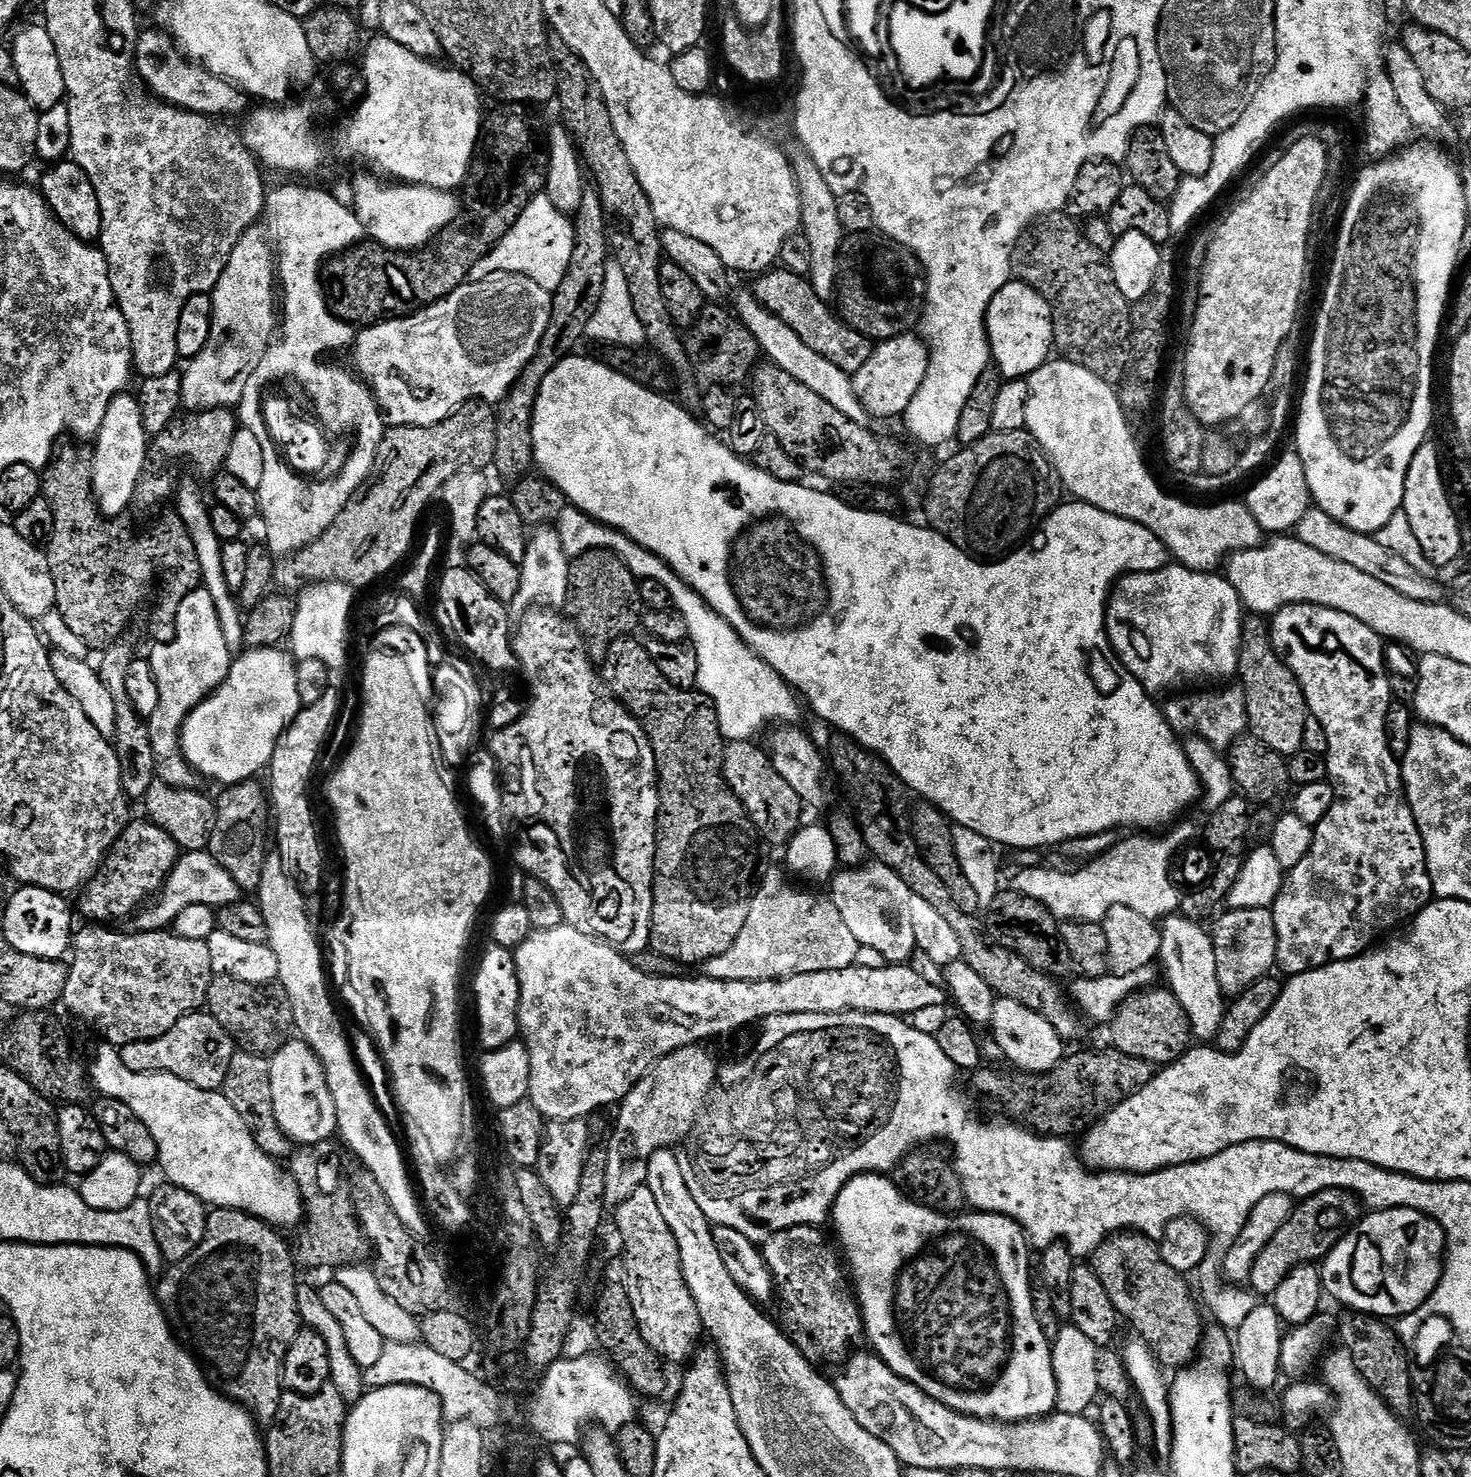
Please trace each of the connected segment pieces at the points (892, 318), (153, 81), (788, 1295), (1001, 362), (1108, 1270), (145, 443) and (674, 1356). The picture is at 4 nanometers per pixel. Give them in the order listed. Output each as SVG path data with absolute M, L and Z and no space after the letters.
M868 232L845 235L837 260L839 279L835 287L834 304L845 324L869 340L879 342L911 333L919 325L920 317L924 315L924 298L929 295L930 289L919 258L909 248L894 243L883 234L875 235L871 236Z
M143 29L137 35L134 68L139 79L141 81L144 79L149 84L147 87L161 101L186 109L188 112L202 113L213 118L226 118L228 114L242 113L248 106L247 93L233 85L231 81L214 76L200 65L182 58L171 33L165 29L146 31Z
M803 1224L787 1228L781 1232L774 1232L769 1240L765 1240L762 1245L764 1261L768 1263L768 1268L772 1271L772 1283L778 1293L778 1300L784 1303L784 1308L788 1311L788 1316L805 1332L812 1336L812 1340L824 1352L829 1352L832 1356L849 1355L852 1343L865 1331L864 1321L858 1297L846 1275L845 1265L842 1263L842 1256L834 1247L833 1241L820 1233L819 1227Z
M1010 282L998 290L986 313L986 327L992 360L995 367L1000 369L1001 377L1009 380L1027 378L1048 363L1053 355L1052 308L1046 298L1029 284Z
M1125 1230L1109 1236L1101 1243L1097 1252L1091 1253L1091 1267L1102 1278L1106 1286L1106 1294L1110 1294L1110 1302L1114 1302L1117 1313L1136 1324L1135 1332L1139 1339L1145 1340L1152 1349L1157 1360L1168 1370L1179 1370L1188 1367L1196 1359L1200 1351L1200 1341L1204 1338L1205 1321L1200 1321L1201 1305L1194 1295L1193 1289L1188 1286L1185 1277L1175 1272L1162 1258L1160 1245L1151 1236L1144 1236L1141 1232Z
M121 394L112 400L109 413L94 440L96 456L92 460L92 489L100 511L108 518L120 518L138 496L140 476L148 463L150 437L142 422L142 410L135 395Z
M648 1186L636 1188L629 1196L623 1197L619 1204L616 1228L620 1231L621 1242L624 1243L622 1259L628 1265L628 1293L642 1338L646 1338L648 1345L657 1349L665 1361L673 1360L676 1364L687 1365L697 1351L696 1338L702 1333L702 1321L698 1306L686 1284L678 1242L658 1206L658 1198L653 1189L648 1189Z

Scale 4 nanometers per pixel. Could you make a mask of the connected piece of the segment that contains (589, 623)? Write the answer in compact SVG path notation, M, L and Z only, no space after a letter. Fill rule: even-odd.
M590 549L569 566L566 612L572 615L582 635L594 651L603 653L615 640L627 637L642 624L640 585L622 558L606 549Z

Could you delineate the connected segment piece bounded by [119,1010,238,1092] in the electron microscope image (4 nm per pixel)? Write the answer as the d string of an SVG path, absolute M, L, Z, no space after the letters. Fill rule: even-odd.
M207 1011L191 1012L166 1034L153 1040L134 1042L119 1049L124 1065L135 1072L165 1072L174 1074L202 1090L223 1089L230 1062L236 1057L238 1045L225 1028Z

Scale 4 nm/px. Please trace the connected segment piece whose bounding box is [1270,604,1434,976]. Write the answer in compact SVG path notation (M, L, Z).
M1292 604L1288 608L1280 609L1271 617L1270 635L1273 648L1287 659L1289 668L1296 675L1296 681L1304 687L1304 697L1308 700L1309 713L1316 715L1318 721L1322 722L1326 728L1326 734L1329 735L1328 774L1338 789L1334 806L1326 814L1326 818L1322 818L1322 822L1315 825L1312 845L1306 858L1302 858L1302 862L1298 862L1298 866L1294 866L1287 873L1284 889L1280 891L1276 903L1271 907L1274 924L1278 930L1276 963L1279 971L1284 971L1284 974L1288 976L1297 976L1327 964L1352 960L1355 956L1369 951L1381 939L1380 932L1386 931L1387 928L1397 927L1396 929L1399 929L1405 922L1411 921L1427 904L1432 903L1434 893L1432 879L1428 873L1428 859L1422 842L1422 834L1418 830L1412 808L1408 804L1408 793L1404 791L1402 764L1398 756L1392 752L1389 744L1387 716L1388 708L1391 707L1394 697L1388 681L1390 673L1386 663L1385 641L1377 632L1370 630L1370 626L1366 626L1366 622L1358 622L1358 618L1354 618L1342 610L1334 610L1317 604Z

